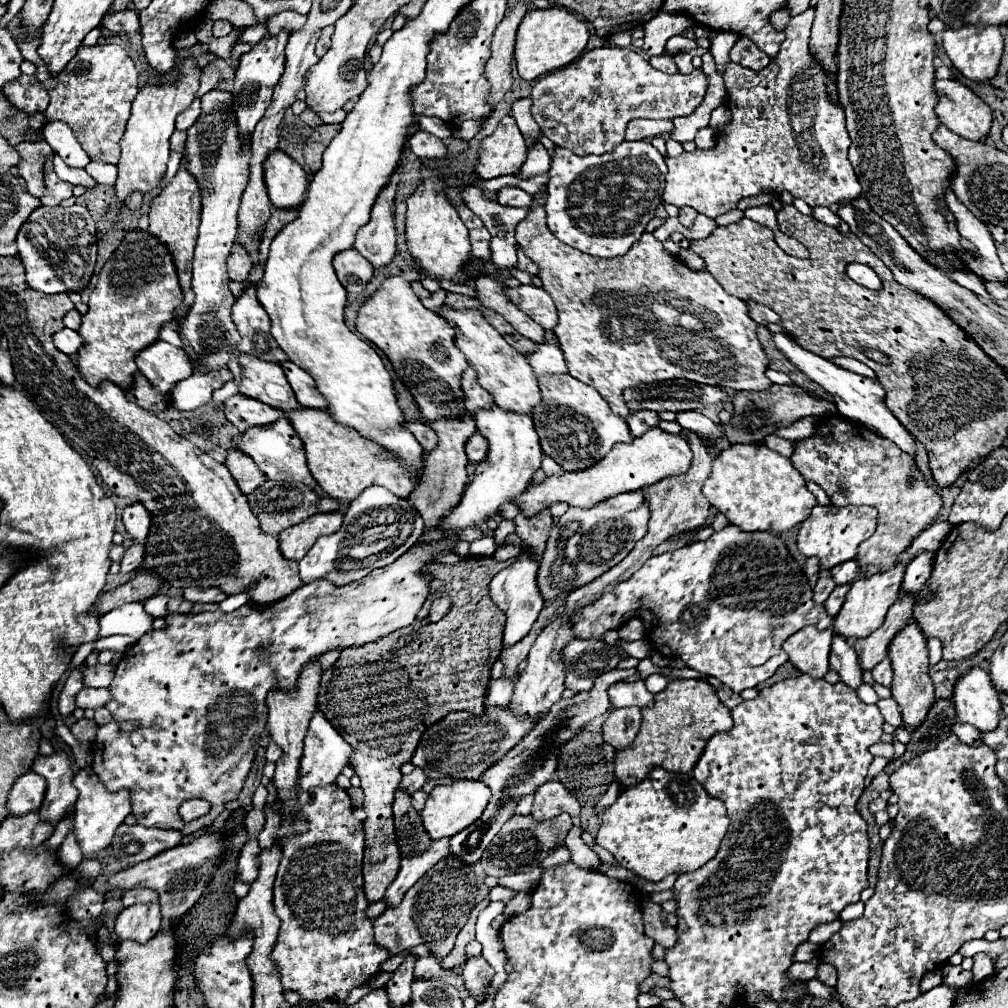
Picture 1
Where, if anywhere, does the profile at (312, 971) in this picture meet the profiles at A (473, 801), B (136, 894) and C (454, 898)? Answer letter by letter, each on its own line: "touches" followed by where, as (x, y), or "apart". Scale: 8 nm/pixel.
A: apart
B: apart
C: touches (376, 943)

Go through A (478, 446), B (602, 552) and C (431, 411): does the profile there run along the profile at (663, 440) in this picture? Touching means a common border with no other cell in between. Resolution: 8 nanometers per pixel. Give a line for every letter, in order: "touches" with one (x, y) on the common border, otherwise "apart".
A: apart
B: touches (605, 500)
C: apart

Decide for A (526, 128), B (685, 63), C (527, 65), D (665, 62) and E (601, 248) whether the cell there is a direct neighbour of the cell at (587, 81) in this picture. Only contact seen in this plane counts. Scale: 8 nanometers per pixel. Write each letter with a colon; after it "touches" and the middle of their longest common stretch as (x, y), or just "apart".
A: touches (532, 114)
B: touches (686, 74)
C: touches (568, 63)
D: touches (661, 70)
E: touches (588, 155)

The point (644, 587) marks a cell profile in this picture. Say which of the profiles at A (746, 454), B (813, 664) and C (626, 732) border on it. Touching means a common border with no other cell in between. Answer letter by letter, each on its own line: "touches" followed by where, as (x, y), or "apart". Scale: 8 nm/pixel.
A: touches (753, 531)
B: touches (808, 625)
C: apart

